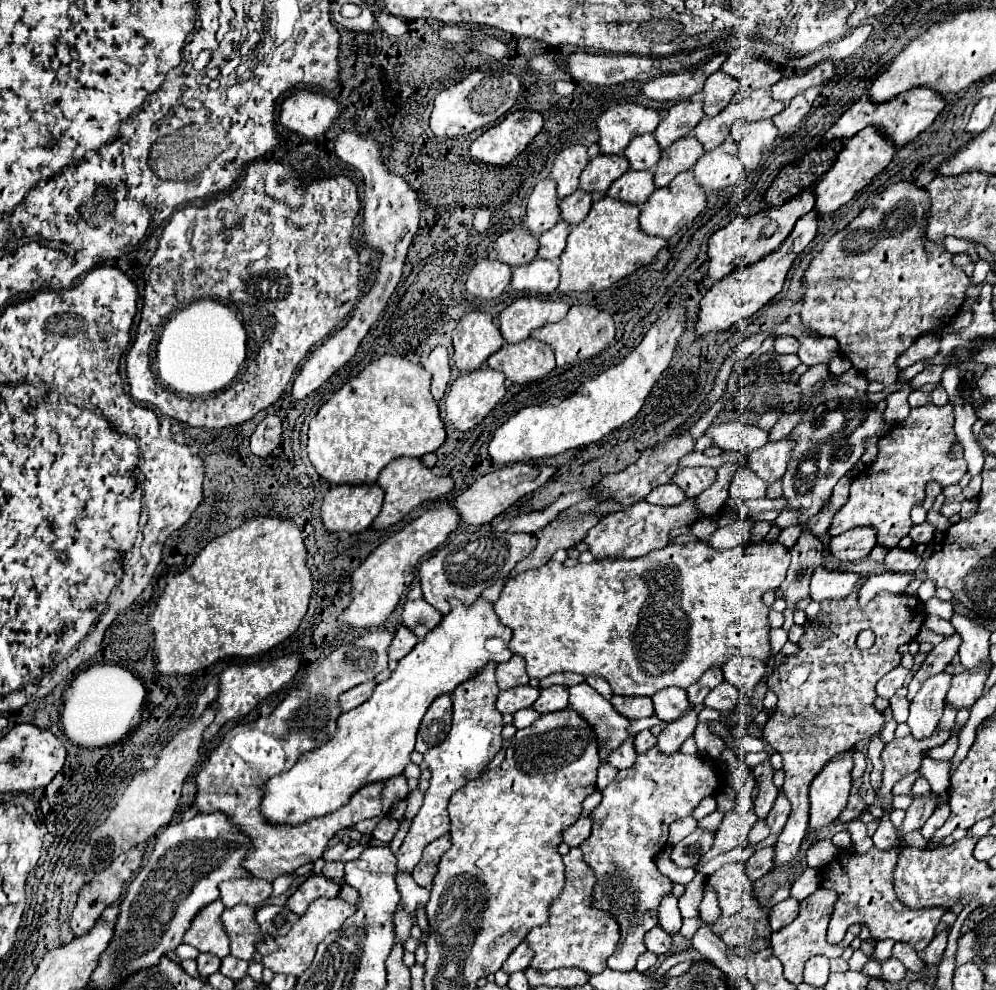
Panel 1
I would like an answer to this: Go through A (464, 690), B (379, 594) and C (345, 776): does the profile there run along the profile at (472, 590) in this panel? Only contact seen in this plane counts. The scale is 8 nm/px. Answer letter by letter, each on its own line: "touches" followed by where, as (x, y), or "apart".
A: apart
B: touches (451, 533)
C: touches (460, 601)

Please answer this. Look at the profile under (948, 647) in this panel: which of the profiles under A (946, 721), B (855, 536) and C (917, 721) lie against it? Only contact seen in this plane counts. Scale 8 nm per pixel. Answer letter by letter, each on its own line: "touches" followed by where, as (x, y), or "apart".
A: apart
B: apart
C: touches (923, 683)

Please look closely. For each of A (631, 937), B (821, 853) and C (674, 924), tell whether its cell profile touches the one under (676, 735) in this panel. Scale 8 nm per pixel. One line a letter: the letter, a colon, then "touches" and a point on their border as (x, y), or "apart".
A: touches (666, 752)
B: apart
C: apart

